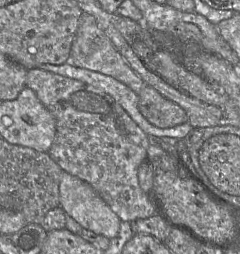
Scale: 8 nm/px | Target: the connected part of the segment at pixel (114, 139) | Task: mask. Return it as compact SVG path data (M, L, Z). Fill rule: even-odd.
M39 68L27 71L26 87L35 92L55 118L56 134L48 154L64 172L91 185L121 221L134 222L137 219L158 215L159 210L151 194L151 185L146 193L140 187L138 179L138 169L148 159L151 138L118 102L99 88Z

